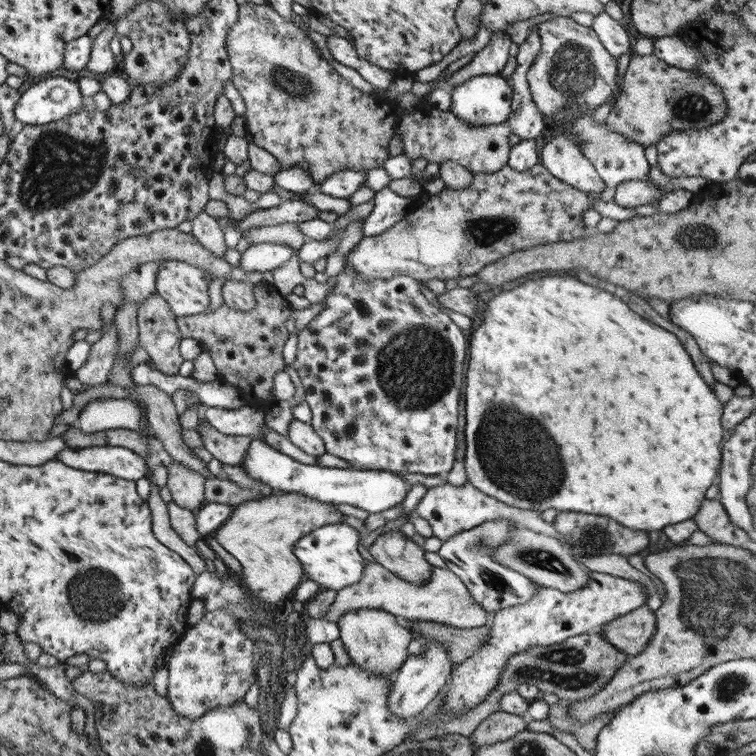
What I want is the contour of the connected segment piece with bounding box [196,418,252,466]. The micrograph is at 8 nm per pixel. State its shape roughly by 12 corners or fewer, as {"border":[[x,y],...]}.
{"border":[[206,418],[196,427],[223,465],[240,465],[252,439],[222,434]]}

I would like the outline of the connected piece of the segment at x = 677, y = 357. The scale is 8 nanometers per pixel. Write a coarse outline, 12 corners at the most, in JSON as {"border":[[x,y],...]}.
{"border":[[549,274],[470,338],[467,479],[694,518],[724,405],[672,332]]}

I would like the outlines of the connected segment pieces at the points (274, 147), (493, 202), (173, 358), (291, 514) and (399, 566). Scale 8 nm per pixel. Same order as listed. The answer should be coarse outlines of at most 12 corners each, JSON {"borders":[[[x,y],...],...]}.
{"borders":[[[239,5],[246,134],[316,189],[383,166],[400,107],[348,84],[297,23]],[[540,163],[473,173],[362,237],[367,278],[475,275],[589,230]],[[153,293],[137,311],[138,348],[162,374],[184,360],[177,317]],[[274,490],[234,507],[215,538],[259,604],[305,579],[293,546],[345,522],[335,503]],[[399,530],[369,547],[376,562],[412,584],[427,583],[434,567]]]}

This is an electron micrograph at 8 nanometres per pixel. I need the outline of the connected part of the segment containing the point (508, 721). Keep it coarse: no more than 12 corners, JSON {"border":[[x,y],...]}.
{"border":[[506,711],[487,716],[470,736],[478,749],[506,742],[529,719]]}

